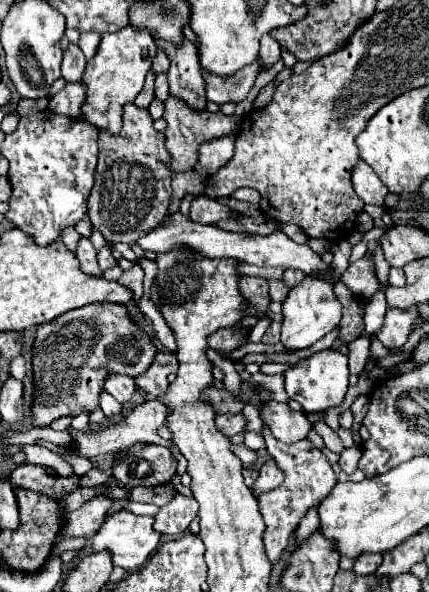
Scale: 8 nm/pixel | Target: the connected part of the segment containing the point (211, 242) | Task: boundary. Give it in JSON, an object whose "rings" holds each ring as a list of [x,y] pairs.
{"rings":[[[182,212],[170,216],[166,224],[156,226],[152,232],[148,232],[144,238],[138,240],[138,246],[146,252],[172,252],[176,246],[184,246],[192,252],[198,252],[204,258],[232,258],[240,260],[244,264],[254,264],[254,266],[284,266],[284,268],[300,268],[304,274],[310,274],[312,270],[320,270],[326,274],[330,270],[330,264],[324,264],[318,254],[310,250],[306,244],[296,244],[290,240],[284,232],[274,232],[270,236],[260,236],[260,234],[240,234],[240,232],[228,232],[212,224],[198,224],[182,216]]]}

